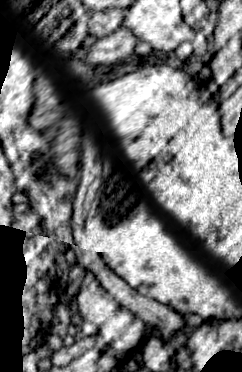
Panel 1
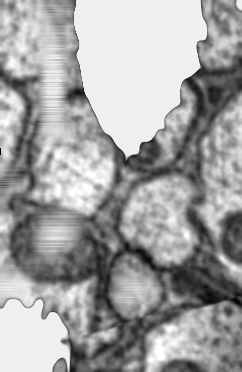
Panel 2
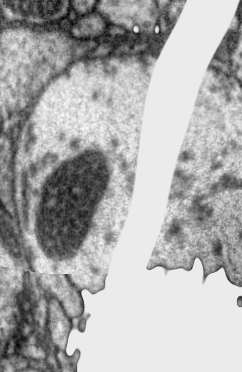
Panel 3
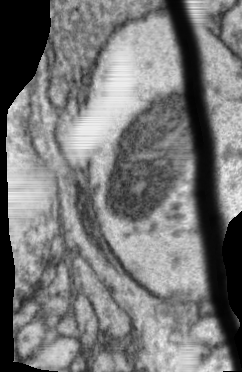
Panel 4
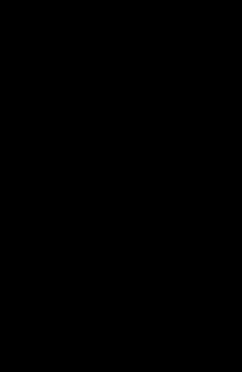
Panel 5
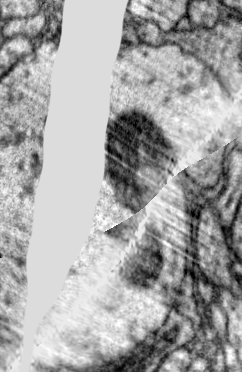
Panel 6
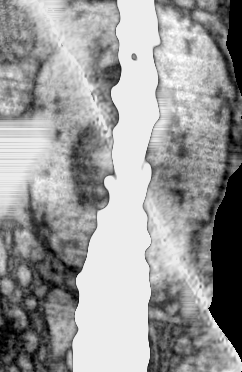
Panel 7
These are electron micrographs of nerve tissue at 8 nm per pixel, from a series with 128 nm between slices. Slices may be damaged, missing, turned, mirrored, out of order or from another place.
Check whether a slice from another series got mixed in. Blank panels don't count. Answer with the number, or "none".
2

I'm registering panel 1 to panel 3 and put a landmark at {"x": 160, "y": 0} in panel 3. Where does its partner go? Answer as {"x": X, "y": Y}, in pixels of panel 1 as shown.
{"x": 176, "y": 5}

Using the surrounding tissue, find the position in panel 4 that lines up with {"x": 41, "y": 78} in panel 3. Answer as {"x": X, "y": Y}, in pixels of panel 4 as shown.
{"x": 113, "y": 34}

